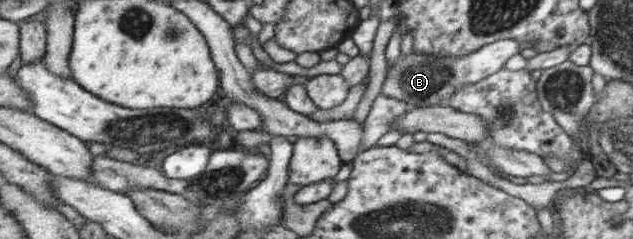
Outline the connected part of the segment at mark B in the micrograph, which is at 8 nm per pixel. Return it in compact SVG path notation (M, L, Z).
M497 40L488 43L469 55L447 56L429 55L414 51L398 55L395 64L387 66L386 76L380 93L407 103L409 108L415 106L434 106L439 99L449 99L458 87L481 81L492 73L500 71L509 57L520 51L517 40Z

